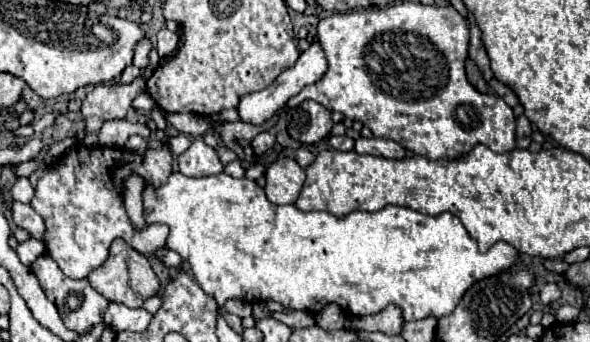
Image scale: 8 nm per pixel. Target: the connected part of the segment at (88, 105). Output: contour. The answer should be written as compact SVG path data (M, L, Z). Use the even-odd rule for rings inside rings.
M138 76L130 84L98 84L94 86L84 102L82 102L82 116L86 120L86 130L82 144L88 148L98 146L98 132L102 122L124 118L132 106L132 100L146 90L144 78Z

